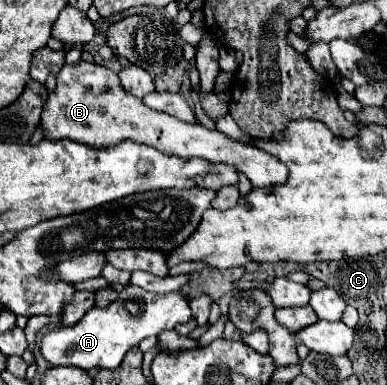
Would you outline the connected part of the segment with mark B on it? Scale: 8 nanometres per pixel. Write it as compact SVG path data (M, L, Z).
M77 62L63 66L57 74L57 88L47 96L41 112L41 130L47 140L73 140L91 148L111 148L123 140L141 142L157 148L163 154L183 160L203 158L211 164L227 164L245 174L255 188L273 186L273 182L287 180L287 168L279 160L271 158L263 150L245 142L233 142L217 130L209 130L203 124L181 122L169 114L147 108L139 98L127 94L119 86L119 78L109 68L89 62Z

